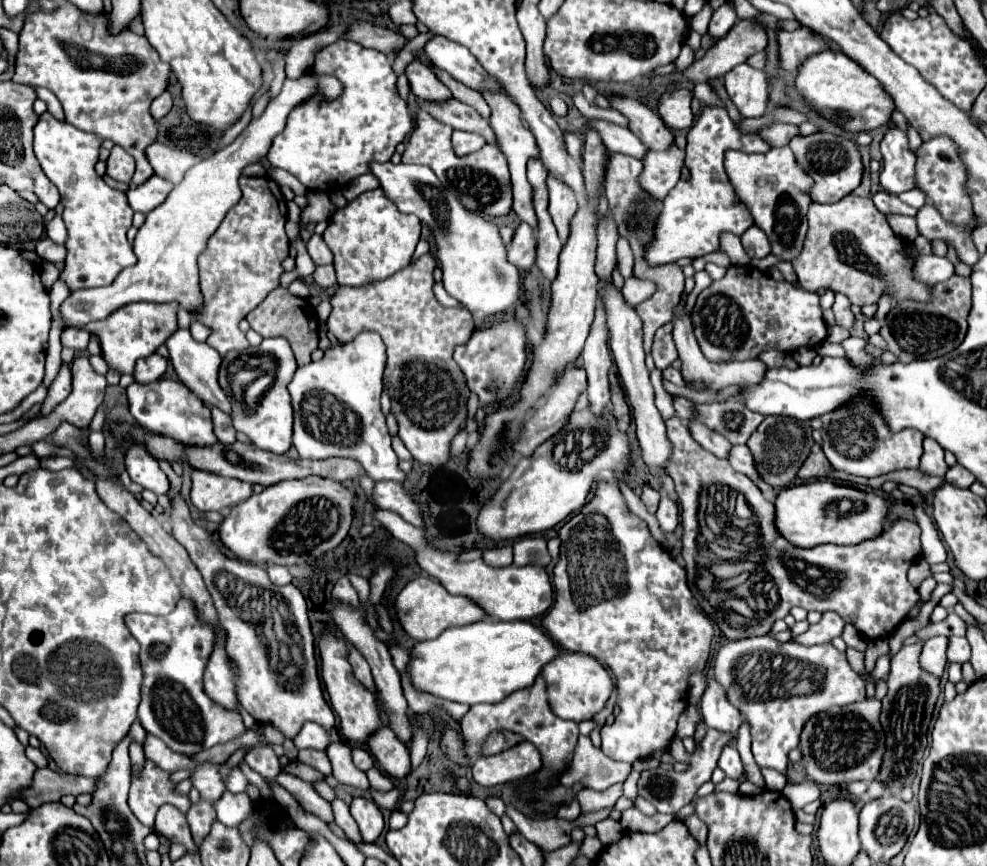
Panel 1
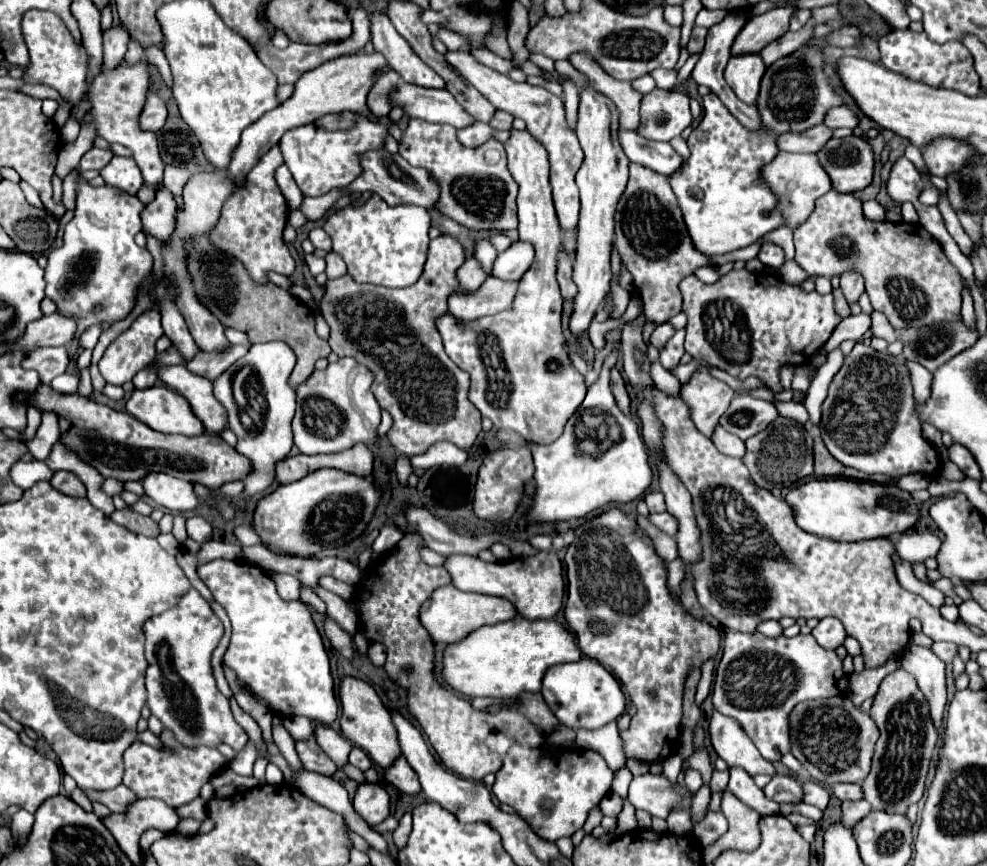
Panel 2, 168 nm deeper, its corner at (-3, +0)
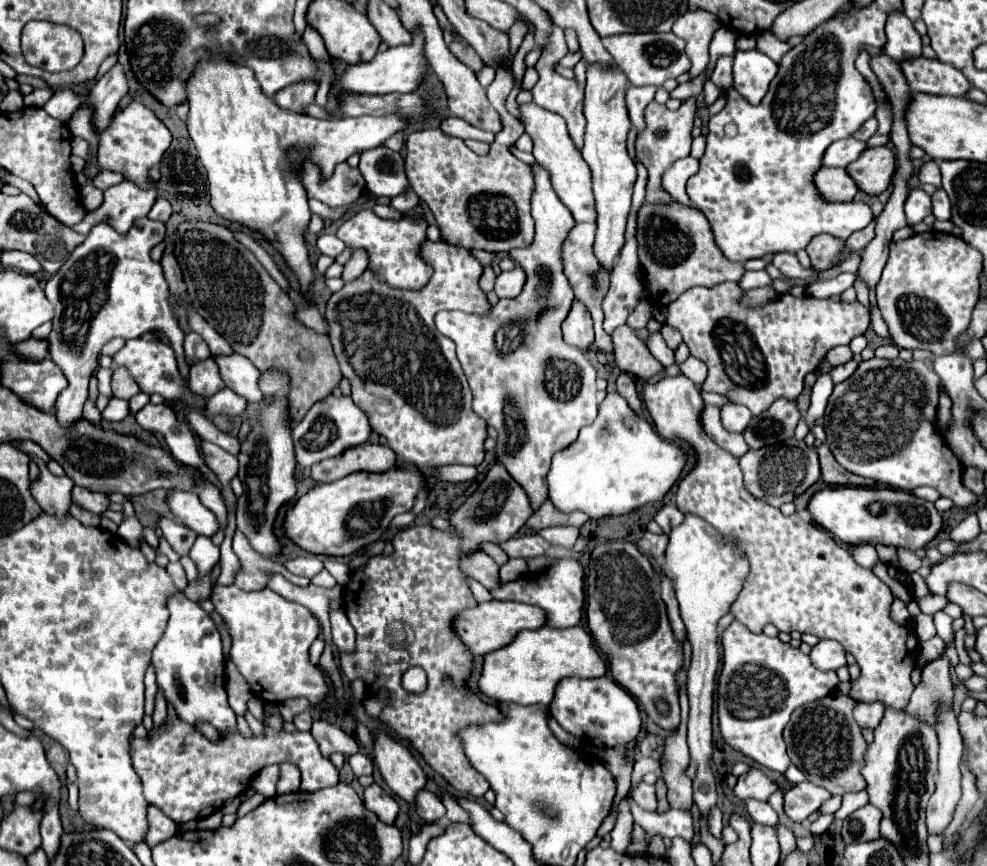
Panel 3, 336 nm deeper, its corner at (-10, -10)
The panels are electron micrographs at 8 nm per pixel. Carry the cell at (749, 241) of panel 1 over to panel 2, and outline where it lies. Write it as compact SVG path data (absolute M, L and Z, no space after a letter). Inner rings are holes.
M765 242L765 244L761 246L759 260L761 260L765 266L769 266L769 268L779 270L779 268L783 266L783 262L785 262L785 254L783 254L783 250L781 250L777 244Z

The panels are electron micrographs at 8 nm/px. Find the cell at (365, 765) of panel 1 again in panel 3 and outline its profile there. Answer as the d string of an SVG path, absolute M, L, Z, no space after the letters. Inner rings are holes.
M364 752L352 754L352 756L348 758L348 764L350 764L350 768L352 768L352 772L354 772L356 776L372 774L372 770L374 770L374 764L372 764L372 760L370 760L370 758L368 758Z

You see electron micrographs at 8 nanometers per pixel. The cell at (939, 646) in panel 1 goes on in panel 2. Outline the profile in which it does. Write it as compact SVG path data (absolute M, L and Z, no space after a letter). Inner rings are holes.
M909 644L901 658L901 668L907 670L919 690L925 694L931 710L931 720L941 736L939 750L943 746L943 710L947 702L947 690L945 690L945 664L929 650L915 644Z

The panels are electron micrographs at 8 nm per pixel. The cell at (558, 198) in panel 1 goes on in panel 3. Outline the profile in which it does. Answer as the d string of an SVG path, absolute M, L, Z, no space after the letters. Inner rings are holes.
M522 104L520 108L520 122L524 124L526 132L530 134L534 142L534 158L540 166L544 166L550 172L552 186L558 194L558 198L564 202L564 206L572 212L576 222L588 222L596 220L594 210L594 196L592 196L592 172L588 164L584 162L580 150L572 144L572 138L568 136L568 128L564 124L562 116L556 116L554 112L548 112L546 108L540 108L538 104Z

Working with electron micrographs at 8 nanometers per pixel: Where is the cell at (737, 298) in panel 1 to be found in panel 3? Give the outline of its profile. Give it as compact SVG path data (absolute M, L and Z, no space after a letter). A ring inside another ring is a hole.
M724 282L712 288L690 288L668 306L666 324L678 328L690 348L690 354L708 366L708 378L702 384L702 390L724 394L730 398L730 402L748 406L752 414L762 414L778 398L796 400L796 396L802 392L804 376L818 368L826 352L834 346L848 344L854 336L864 334L870 326L870 312L860 302L846 304L830 298L820 300L810 294L800 298L780 294L762 306L742 306L742 294L744 292L736 282Z

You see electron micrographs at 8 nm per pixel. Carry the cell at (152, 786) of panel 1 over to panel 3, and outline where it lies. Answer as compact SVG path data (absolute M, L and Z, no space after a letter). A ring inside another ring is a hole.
M168 710L168 718L168 724L150 730L148 740L132 738L130 752L134 770L144 786L144 798L176 822L210 816L226 798L242 794L252 784L252 778L270 764L294 762L302 772L300 790L304 792L316 792L338 784L336 766L320 754L310 732L276 732L266 726L264 738L242 738L240 734L234 734L222 738L220 744L212 744L196 728L182 724L172 710Z

